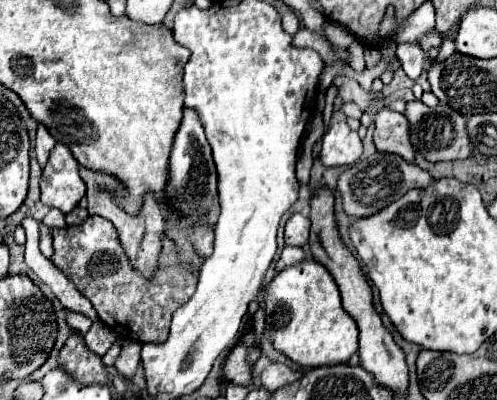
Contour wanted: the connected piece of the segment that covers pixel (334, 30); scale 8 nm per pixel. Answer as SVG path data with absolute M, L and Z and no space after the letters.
M329 21L325 23L325 33L327 33L329 41L333 41L341 49L347 49L347 45L351 45L355 41L355 37L351 37L349 33L345 33L345 29L341 29L339 25L329 23Z

